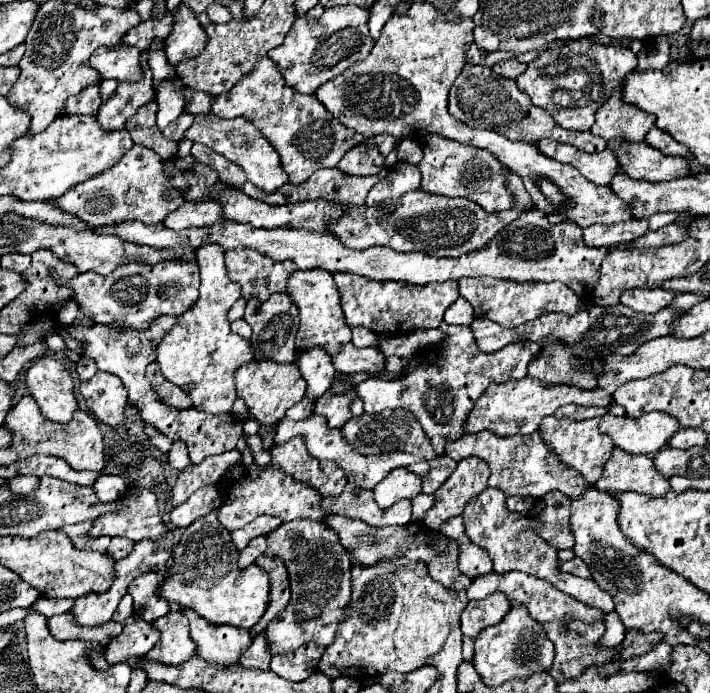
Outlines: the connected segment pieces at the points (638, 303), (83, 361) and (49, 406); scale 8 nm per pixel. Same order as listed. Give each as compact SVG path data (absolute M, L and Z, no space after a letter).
M630 289L622 293L620 303L638 313L656 313L668 307L672 299L674 299L674 291L666 291L666 289Z
M81 357L76 364L76 371L80 381L85 382L92 379L97 372L97 366L92 359Z
M48 355L30 361L24 377L30 395L46 419L56 423L68 423L72 419L72 413L78 409L72 393L74 381L60 361Z

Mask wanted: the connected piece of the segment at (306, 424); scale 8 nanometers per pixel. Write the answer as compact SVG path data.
M310 415L308 419L302 419L302 421L288 421L288 419L282 419L276 427L276 433L274 433L274 443L276 445L282 445L294 437L302 437L306 441L306 447L308 447L308 453L314 457L314 459L320 459L320 461L334 461L346 475L348 483L358 483L358 487L362 489L372 489L376 487L392 469L396 467L408 467L410 471L414 471L416 475L424 477L426 471L428 471L428 463L420 457L412 457L408 453L382 453L382 455L370 455L370 457L364 457L364 455L358 455L348 443L346 439L342 437L340 429L330 429L326 425L326 419L320 417L320 415Z

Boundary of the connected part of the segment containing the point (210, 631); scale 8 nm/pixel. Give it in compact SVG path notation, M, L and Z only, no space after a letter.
M182 609L190 621L190 637L196 643L196 657L220 667L234 667L240 663L242 651L250 645L246 629L232 625L212 625L194 611Z

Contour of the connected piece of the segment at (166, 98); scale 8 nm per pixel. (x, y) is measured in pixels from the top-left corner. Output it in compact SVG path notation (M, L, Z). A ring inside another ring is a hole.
M176 79L174 83L170 81L164 81L158 91L156 91L156 101L158 101L158 113L156 113L156 119L158 119L158 127L164 129L170 121L174 121L180 113L182 113L182 107L184 107L184 97L180 95L180 85L182 81Z

